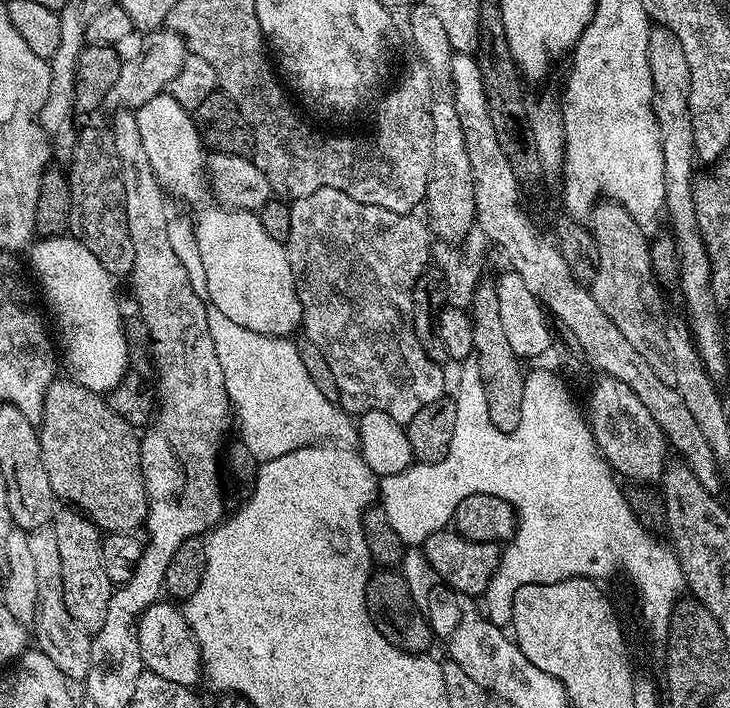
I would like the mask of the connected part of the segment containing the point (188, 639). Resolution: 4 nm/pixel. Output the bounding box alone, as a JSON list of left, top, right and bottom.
[136,603,202,689]

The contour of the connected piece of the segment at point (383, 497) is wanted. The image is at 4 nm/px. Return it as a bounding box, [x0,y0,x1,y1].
[379,457,468,546]

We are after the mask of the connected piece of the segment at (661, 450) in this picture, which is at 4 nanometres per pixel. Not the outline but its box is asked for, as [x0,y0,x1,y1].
[586,375,670,486]

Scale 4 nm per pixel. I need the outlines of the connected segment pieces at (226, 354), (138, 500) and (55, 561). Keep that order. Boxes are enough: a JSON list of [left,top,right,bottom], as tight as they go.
[[206,306,358,462],[38,378,148,534],[28,527,92,682]]

